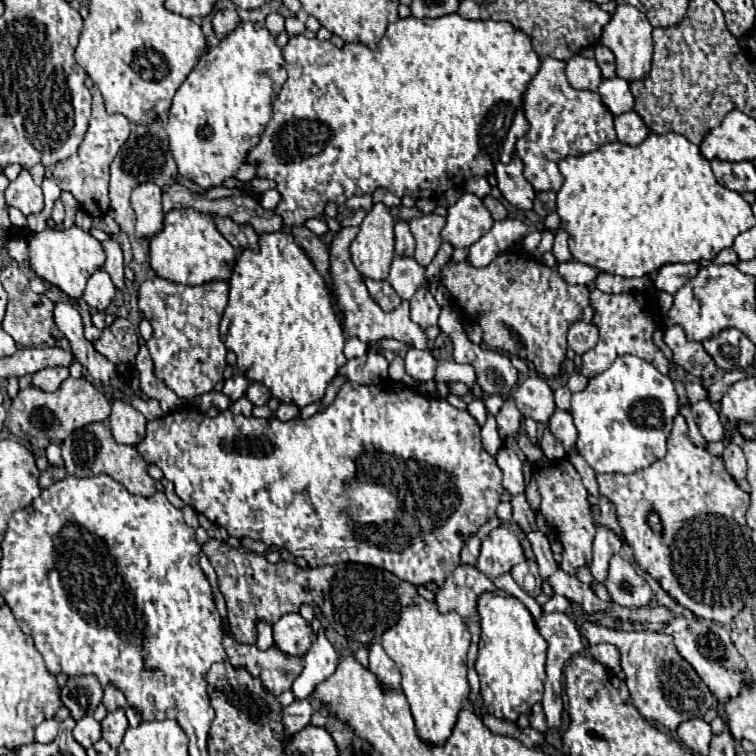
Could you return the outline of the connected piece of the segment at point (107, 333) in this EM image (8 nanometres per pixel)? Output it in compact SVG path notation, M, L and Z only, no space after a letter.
M116 318L114 322L118 322L118 326L108 326L94 342L94 348L114 364L132 366L140 346L138 330L126 318Z

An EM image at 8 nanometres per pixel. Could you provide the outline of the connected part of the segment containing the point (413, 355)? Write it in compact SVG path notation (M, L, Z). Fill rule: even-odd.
M408 348L406 356L404 356L404 366L406 366L406 372L416 382L428 382L428 380L434 378L436 358L430 352L416 350L416 348Z

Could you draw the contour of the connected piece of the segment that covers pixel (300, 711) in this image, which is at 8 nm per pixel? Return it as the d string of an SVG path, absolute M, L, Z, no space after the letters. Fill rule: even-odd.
M296 700L294 704L284 708L284 724L286 724L286 732L288 734L298 734L298 730L302 730L302 726L310 726L312 724L312 716L316 714L316 710L312 708L312 704L308 700Z

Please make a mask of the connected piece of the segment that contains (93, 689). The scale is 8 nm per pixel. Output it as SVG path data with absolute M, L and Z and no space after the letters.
M92 674L82 678L70 678L60 692L62 704L70 710L70 716L78 722L84 716L92 716L102 702L102 684Z

